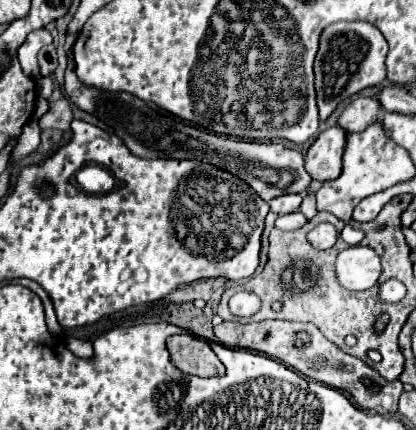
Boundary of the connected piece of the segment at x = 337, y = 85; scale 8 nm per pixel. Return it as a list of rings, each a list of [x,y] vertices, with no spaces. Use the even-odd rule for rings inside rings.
[[[333,22],[329,24],[319,38],[319,52],[315,56],[315,90],[317,106],[321,120],[339,106],[339,102],[357,94],[367,86],[381,84],[387,76],[385,70],[387,40],[371,22]]]

